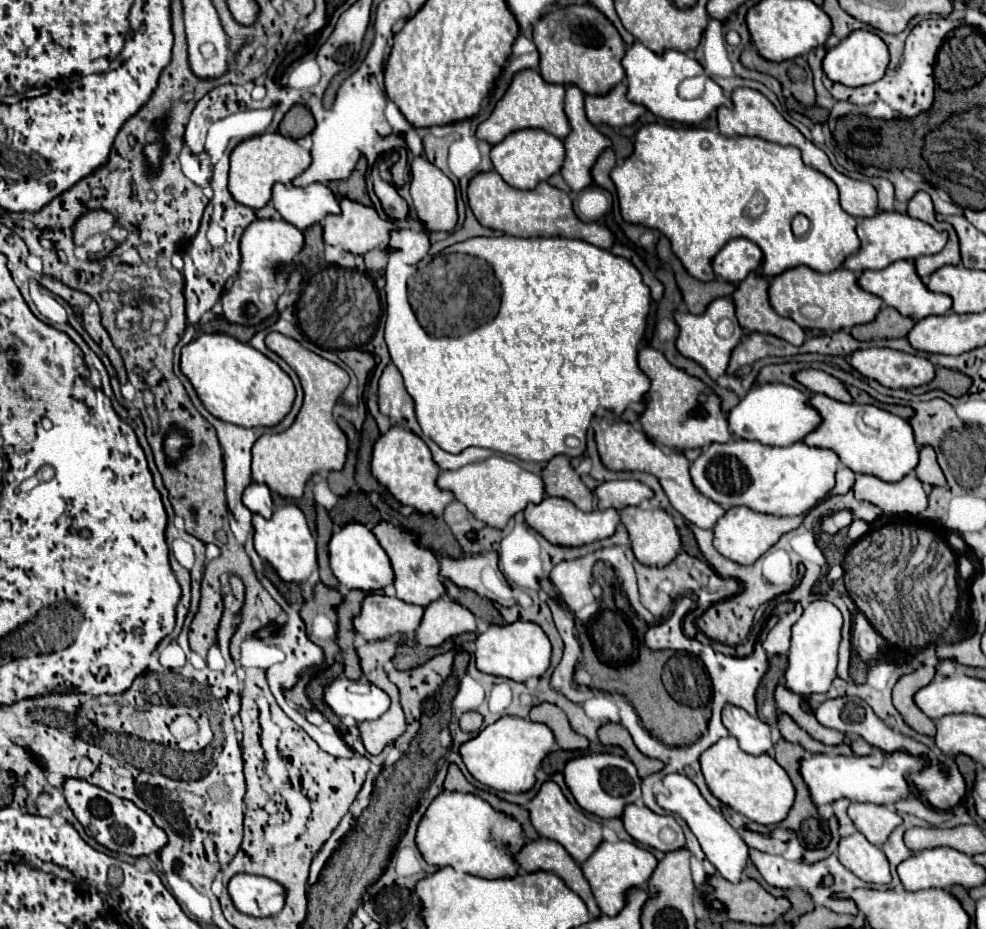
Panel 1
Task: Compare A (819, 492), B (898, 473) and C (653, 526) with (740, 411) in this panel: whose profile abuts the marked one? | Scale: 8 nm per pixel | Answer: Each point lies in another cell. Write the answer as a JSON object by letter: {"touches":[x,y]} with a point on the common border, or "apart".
{"A":{"touches":[766,443]},"B":{"touches":[819,415]},"C":"apart"}

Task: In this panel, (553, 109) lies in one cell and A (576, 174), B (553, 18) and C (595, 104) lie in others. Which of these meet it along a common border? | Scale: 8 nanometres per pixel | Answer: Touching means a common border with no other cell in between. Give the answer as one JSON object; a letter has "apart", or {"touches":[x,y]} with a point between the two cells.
{"A":{"touches":[566,115]},"B":{"touches":[548,81]},"C":"apart"}

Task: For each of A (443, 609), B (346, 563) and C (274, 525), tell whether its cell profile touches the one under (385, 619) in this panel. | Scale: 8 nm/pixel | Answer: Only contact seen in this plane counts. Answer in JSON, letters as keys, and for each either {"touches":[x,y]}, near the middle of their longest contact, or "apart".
{"A":{"touches":[420,621]},"B":{"touches":[374,592]},"C":"apart"}

